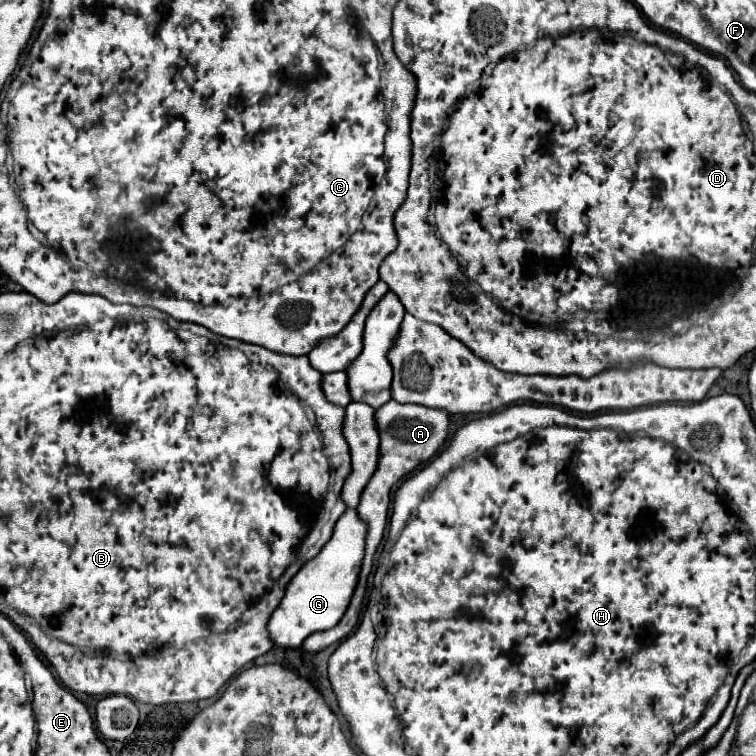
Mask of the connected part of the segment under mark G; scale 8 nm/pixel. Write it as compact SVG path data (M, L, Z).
M345 510L341 520L337 520L335 524L329 544L325 544L325 548L321 548L321 552L313 560L301 566L301 570L287 584L281 604L273 610L267 632L275 646L299 648L307 636L319 630L329 630L341 620L357 586L365 552L365 534L367 526L359 520L357 512Z

